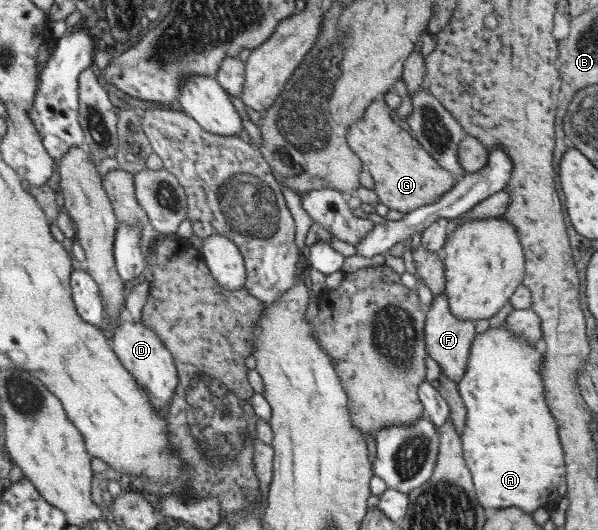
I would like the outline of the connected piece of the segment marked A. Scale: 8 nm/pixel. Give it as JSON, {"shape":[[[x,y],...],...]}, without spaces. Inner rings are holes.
{"shape":[[[505,324],[499,325],[499,327],[489,328],[486,332],[477,334],[473,342],[467,373],[458,383],[459,393],[461,393],[461,397],[468,409],[466,426],[461,434],[464,440],[464,458],[467,460],[468,466],[472,471],[473,479],[475,479],[475,487],[479,491],[477,495],[481,505],[484,505],[485,508],[493,507],[499,510],[508,507],[518,507],[531,514],[533,511],[537,511],[539,507],[550,508],[551,505],[555,505],[565,495],[566,471],[565,463],[563,463],[563,450],[559,441],[557,422],[553,417],[553,412],[546,398],[544,375],[542,374],[544,359],[545,352],[542,346],[535,347],[517,336],[513,337],[513,333],[509,331],[509,327]]]}

